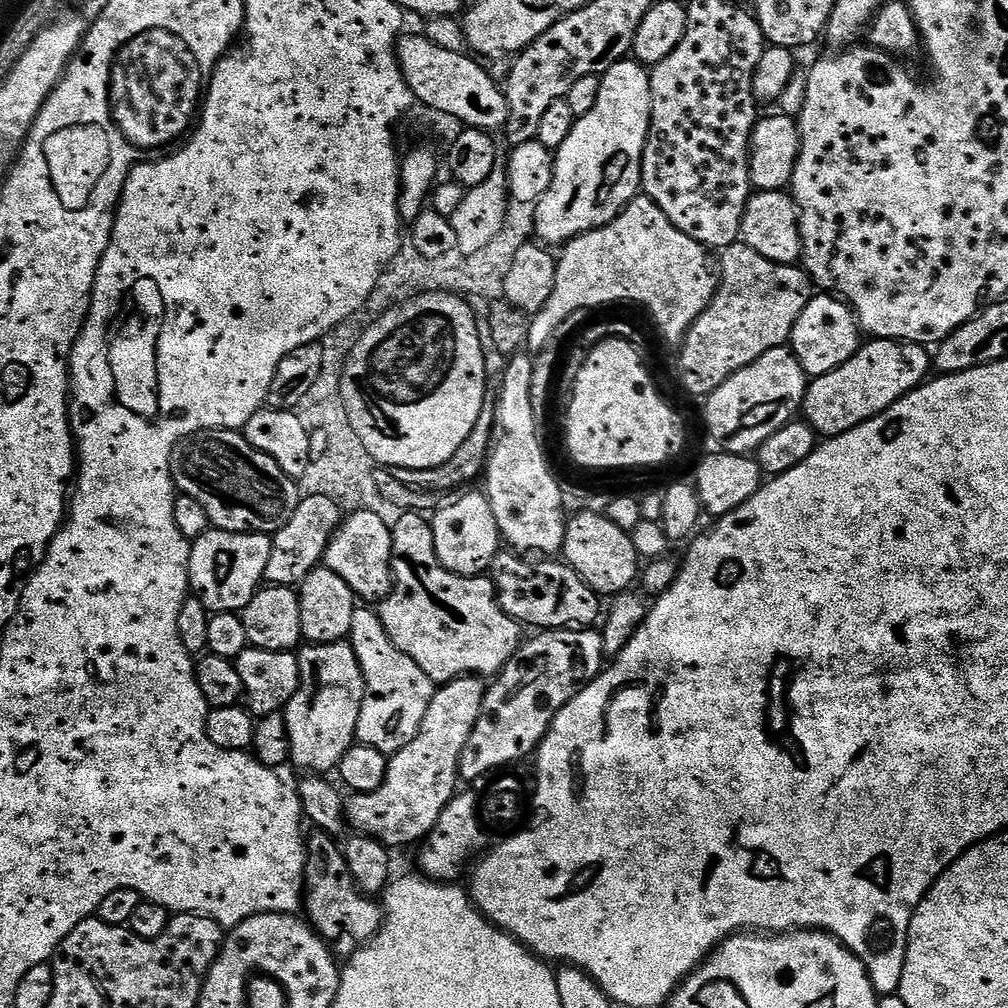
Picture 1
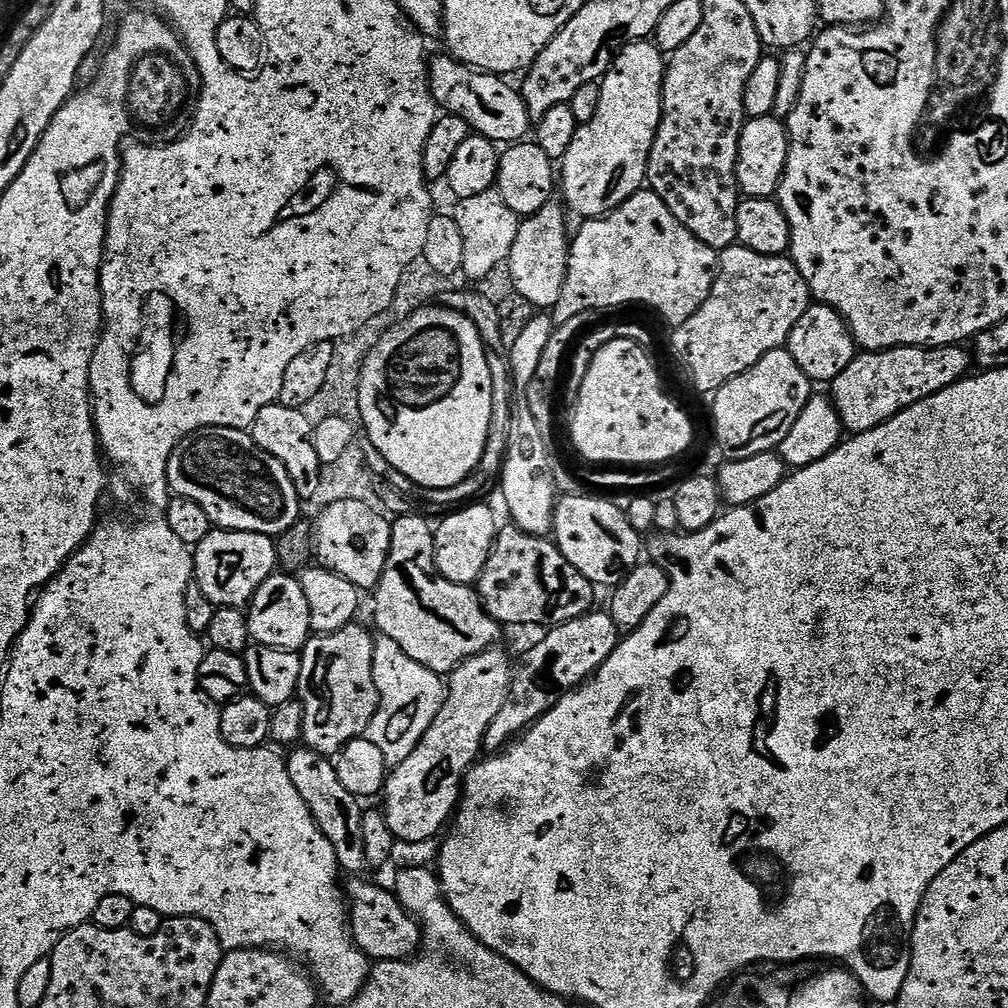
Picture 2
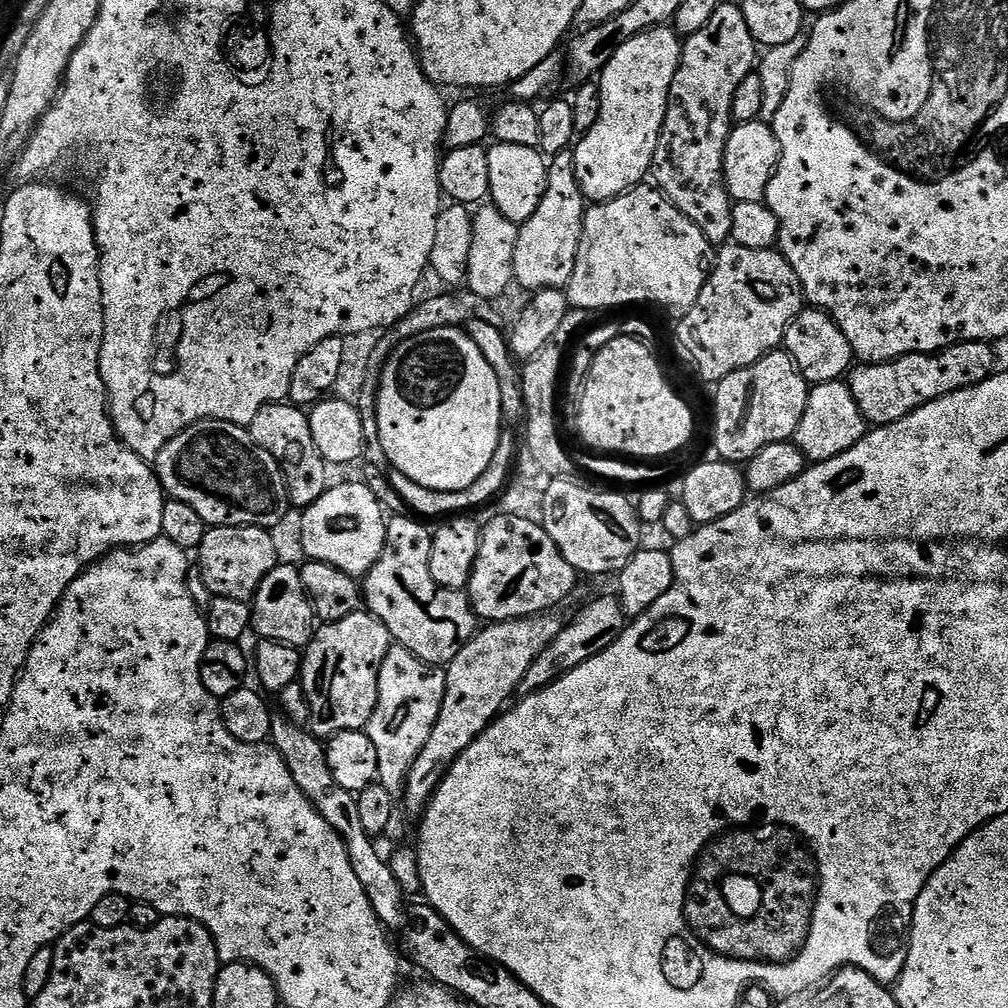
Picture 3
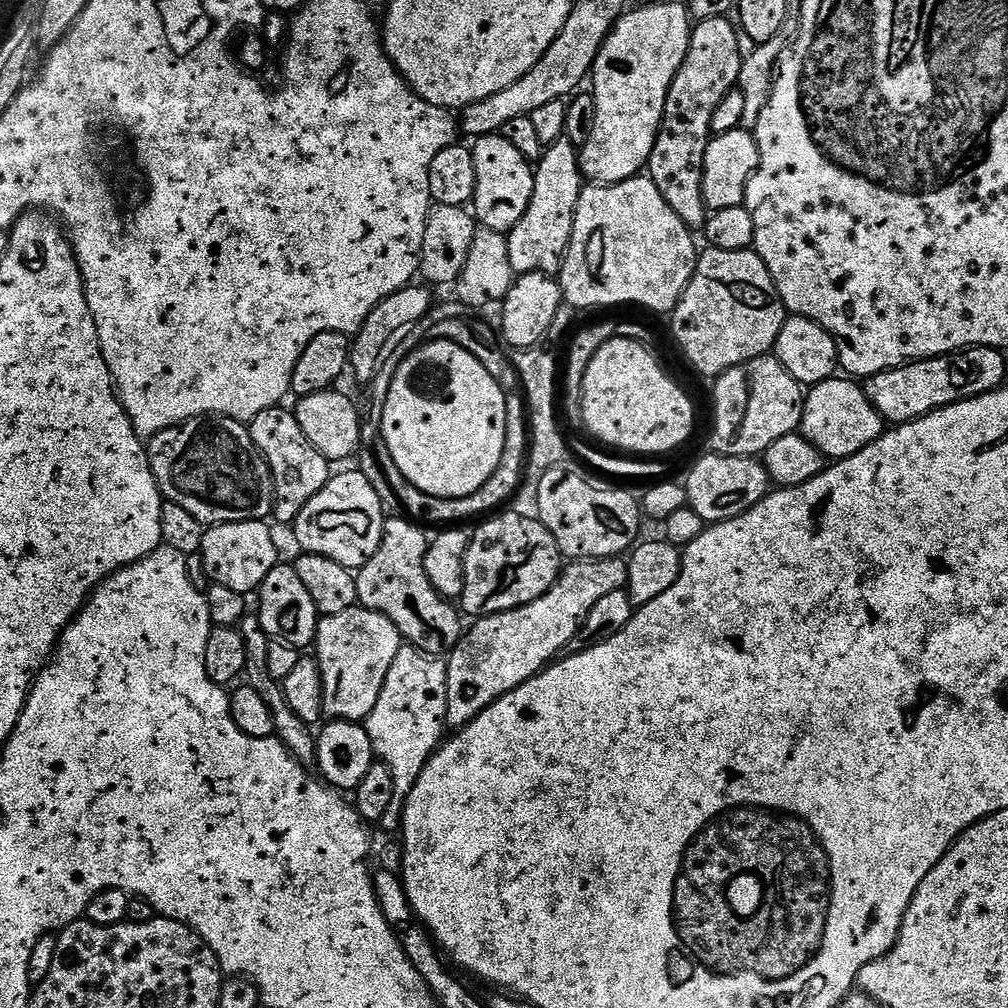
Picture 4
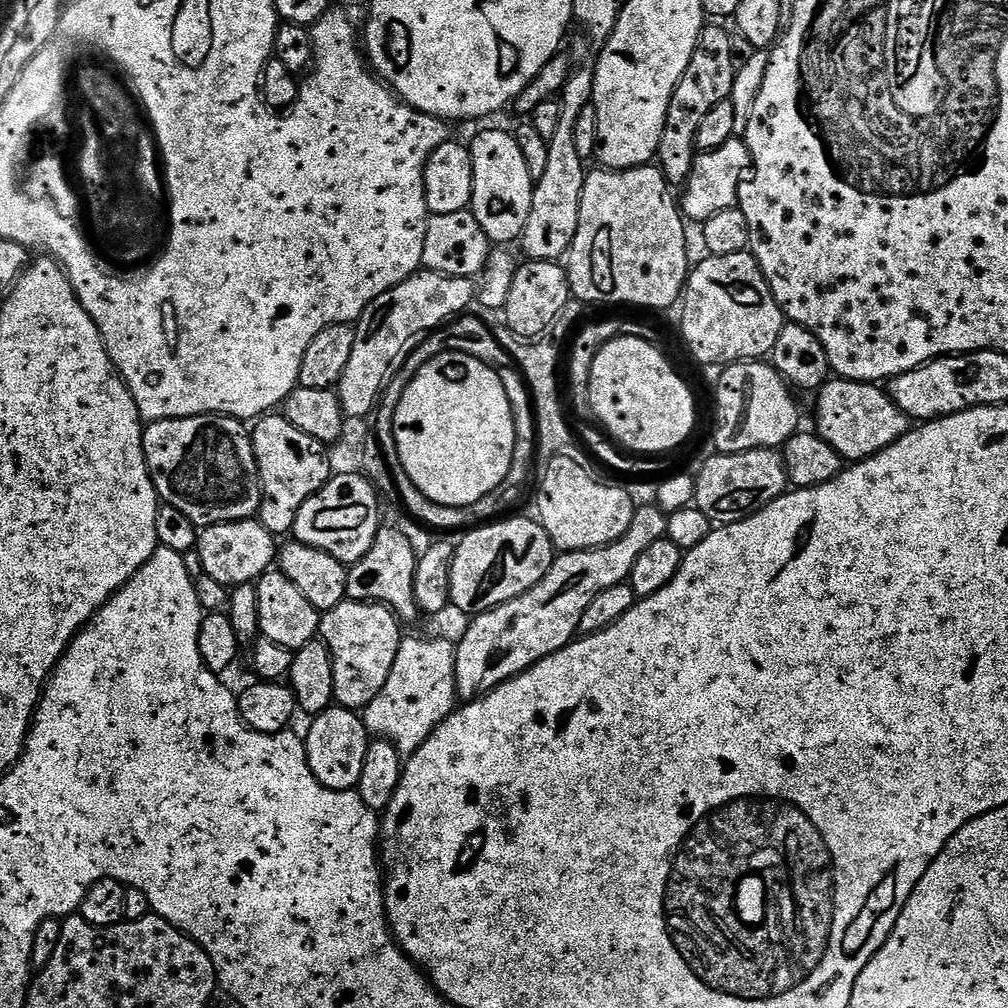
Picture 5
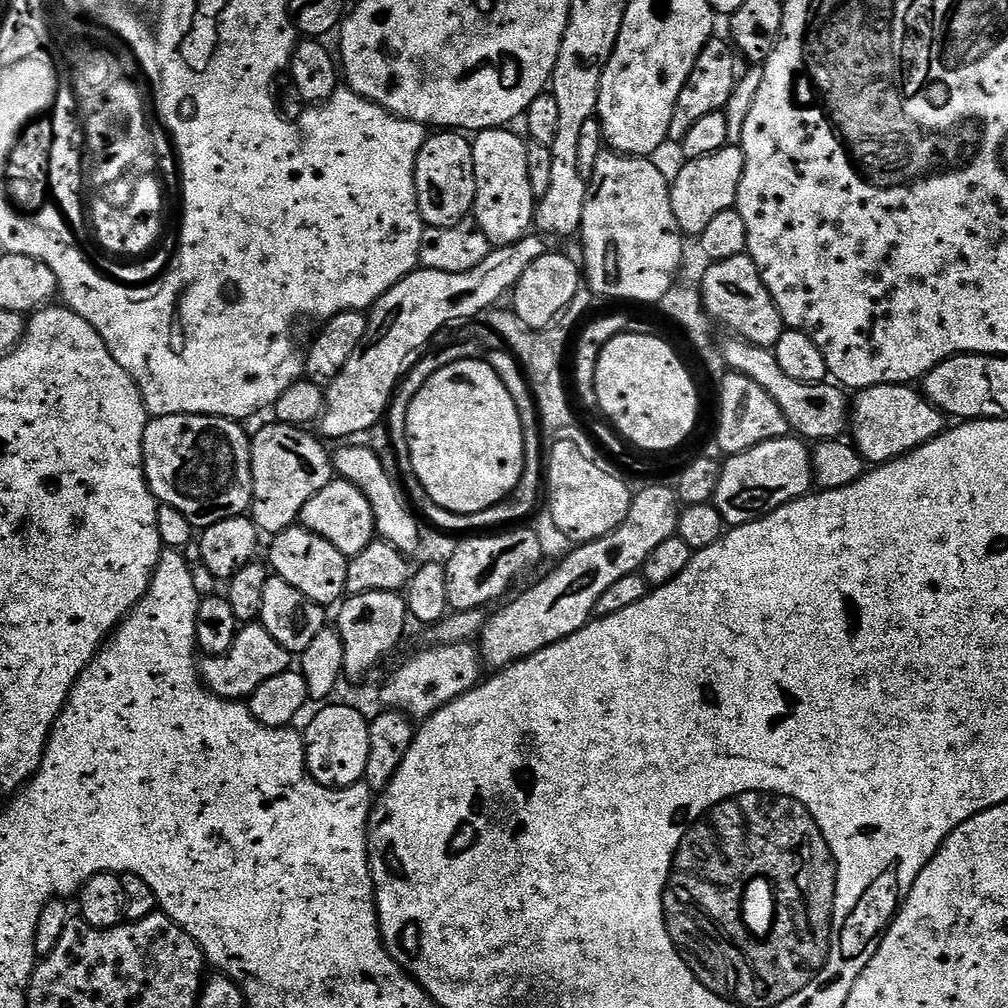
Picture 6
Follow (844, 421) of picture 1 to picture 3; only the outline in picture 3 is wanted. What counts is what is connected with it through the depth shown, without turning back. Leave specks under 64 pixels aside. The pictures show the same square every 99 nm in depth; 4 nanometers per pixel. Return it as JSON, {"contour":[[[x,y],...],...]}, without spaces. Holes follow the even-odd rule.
{"contour":[[[966,340],[951,344],[940,352],[915,352],[909,356],[899,356],[896,360],[887,360],[884,364],[860,362],[847,373],[846,383],[854,402],[858,404],[858,410],[869,425],[893,424],[926,402],[934,402],[954,390],[980,384],[993,375],[997,365],[992,348],[993,345],[988,342]]]}

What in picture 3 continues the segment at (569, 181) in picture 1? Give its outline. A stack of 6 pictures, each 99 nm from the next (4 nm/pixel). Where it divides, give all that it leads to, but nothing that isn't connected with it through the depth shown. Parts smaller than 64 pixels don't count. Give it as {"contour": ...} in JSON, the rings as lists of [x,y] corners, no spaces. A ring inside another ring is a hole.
{"contour":[[[671,27],[649,28],[621,44],[600,73],[602,114],[574,144],[576,181],[585,201],[612,200],[637,187],[643,181],[640,179],[651,173],[681,47],[681,37]]]}

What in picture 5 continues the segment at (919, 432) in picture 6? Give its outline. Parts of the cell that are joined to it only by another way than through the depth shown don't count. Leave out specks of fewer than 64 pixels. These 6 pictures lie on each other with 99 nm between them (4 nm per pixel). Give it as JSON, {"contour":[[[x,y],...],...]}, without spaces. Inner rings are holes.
{"contour":[[[829,379],[823,388],[815,393],[816,425],[814,431],[821,436],[845,461],[865,460],[886,450],[898,438],[908,432],[908,416],[888,395],[883,387],[862,380]]]}

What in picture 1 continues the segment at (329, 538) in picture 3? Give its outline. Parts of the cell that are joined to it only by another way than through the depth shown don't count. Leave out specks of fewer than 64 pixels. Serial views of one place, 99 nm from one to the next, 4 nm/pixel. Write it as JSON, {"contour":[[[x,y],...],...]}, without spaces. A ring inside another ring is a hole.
{"contour":[[[353,511],[352,516],[341,523],[337,533],[324,552],[323,567],[334,570],[346,586],[361,601],[382,602],[394,587],[392,577],[392,529],[389,521],[373,512]]]}

